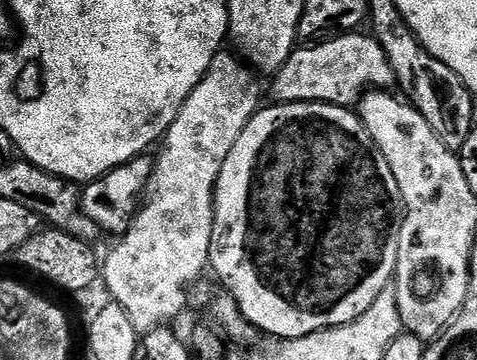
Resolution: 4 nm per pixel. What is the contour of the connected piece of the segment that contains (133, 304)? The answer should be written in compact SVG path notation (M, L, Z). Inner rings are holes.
M222 49L216 57L211 61L211 69L207 69L207 73L203 77L203 81L199 81L199 85L189 94L187 101L183 105L183 109L179 109L179 117L175 117L173 124L166 131L163 142L160 144L161 152L155 155L155 166L153 168L153 176L149 179L147 188L147 198L140 204L139 210L133 216L133 221L129 225L129 230L124 232L116 240L117 243L113 247L113 252L103 259L103 283L105 279L105 287L110 291L112 302L118 303L123 309L127 309L127 317L131 317L131 325L135 325L138 333L153 331L157 327L164 327L172 324L172 319L177 319L185 311L185 303L190 302L191 288L202 278L201 275L207 271L209 267L209 250L211 249L211 233L213 232L213 190L217 187L217 178L223 169L223 161L227 161L227 153L231 153L231 149L235 149L235 141L239 141L239 137L243 133L243 129L247 129L247 125L257 114L262 106L261 87L257 84L258 76L255 74L254 68L246 65L236 54L230 53L228 50Z

